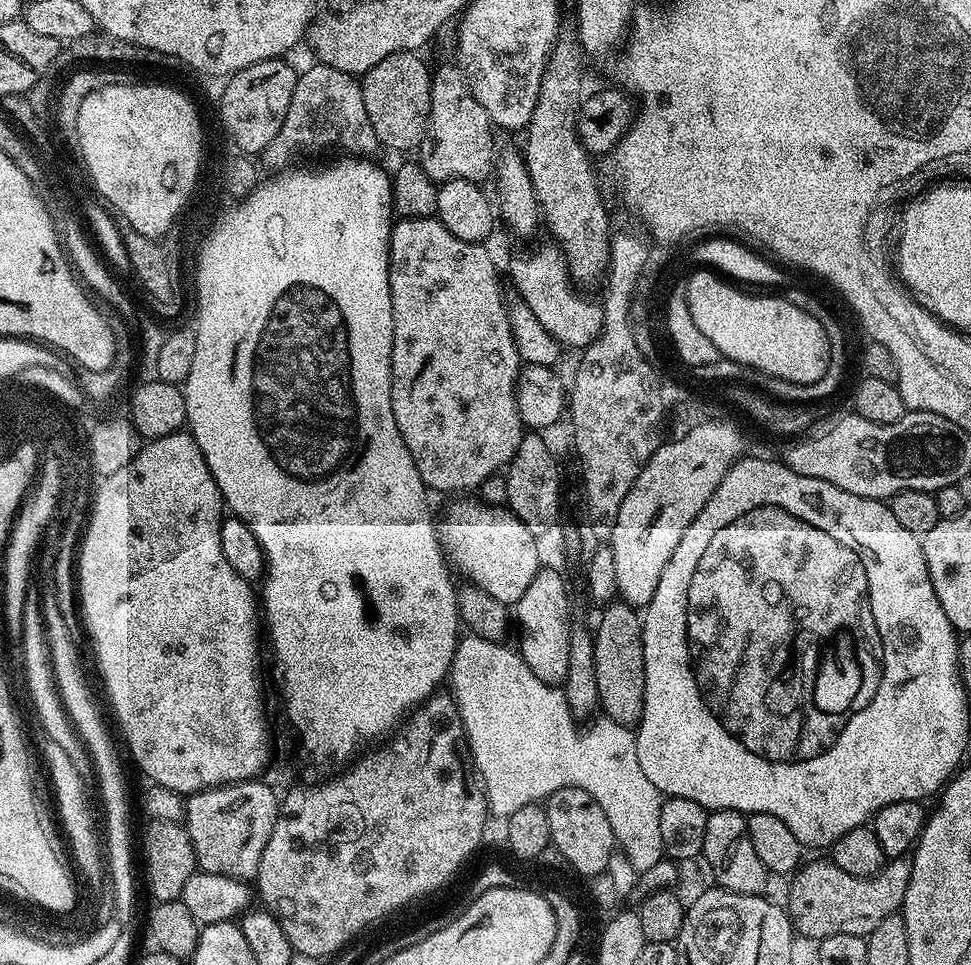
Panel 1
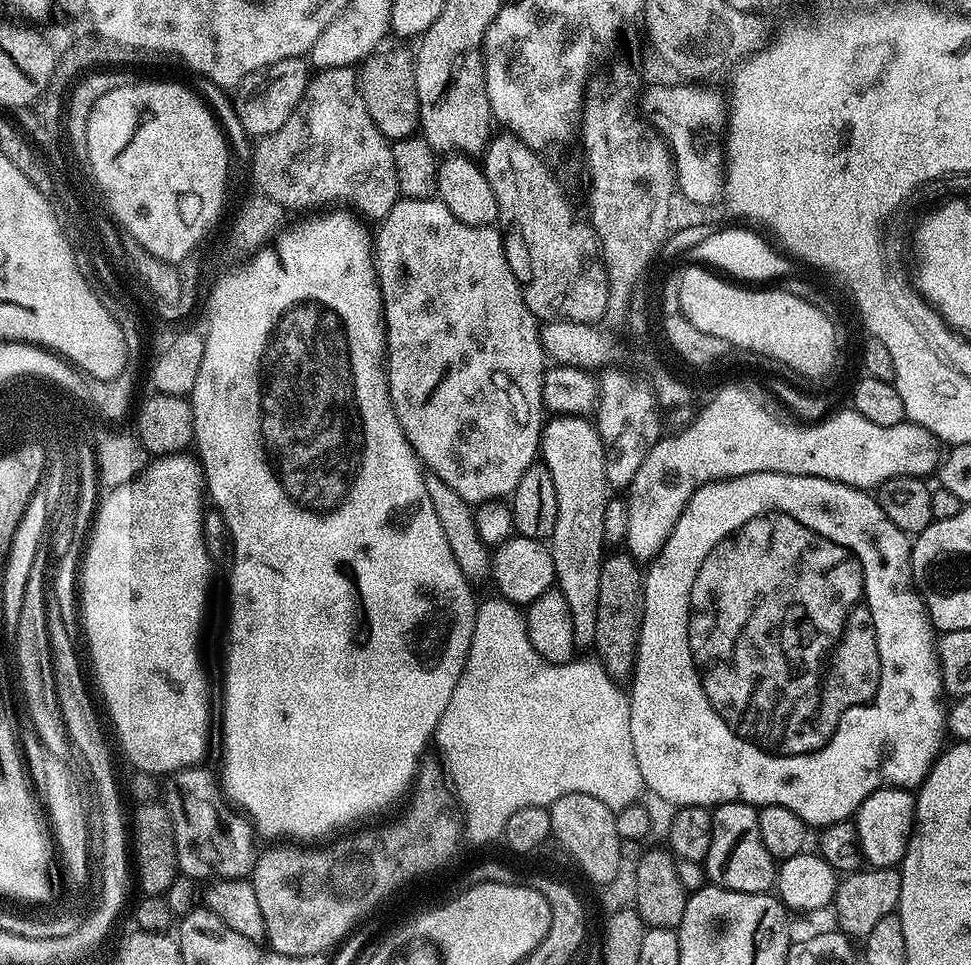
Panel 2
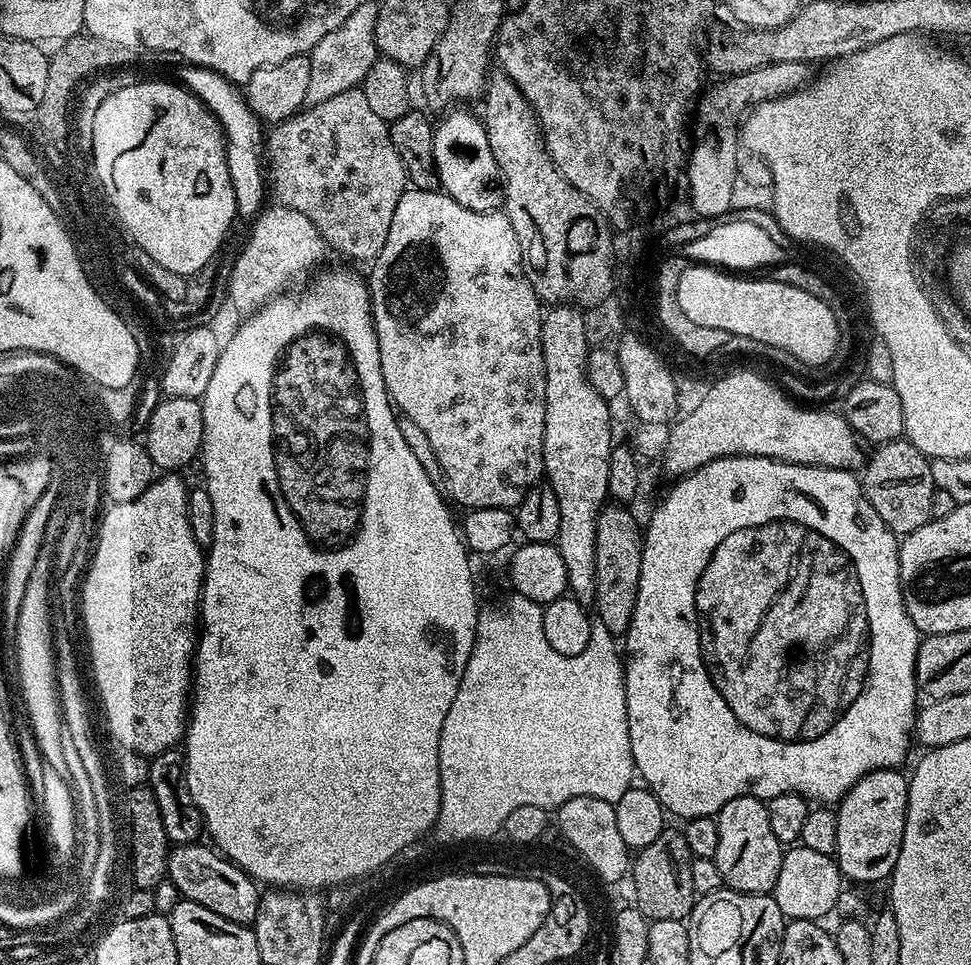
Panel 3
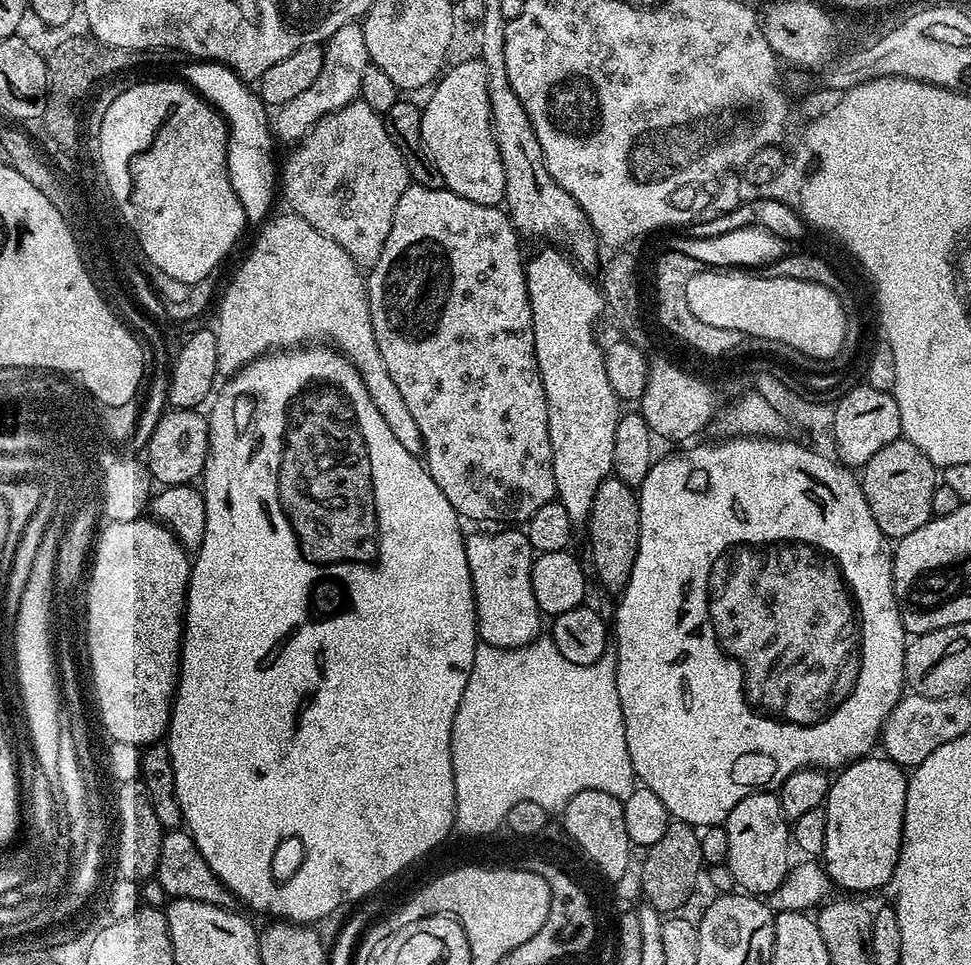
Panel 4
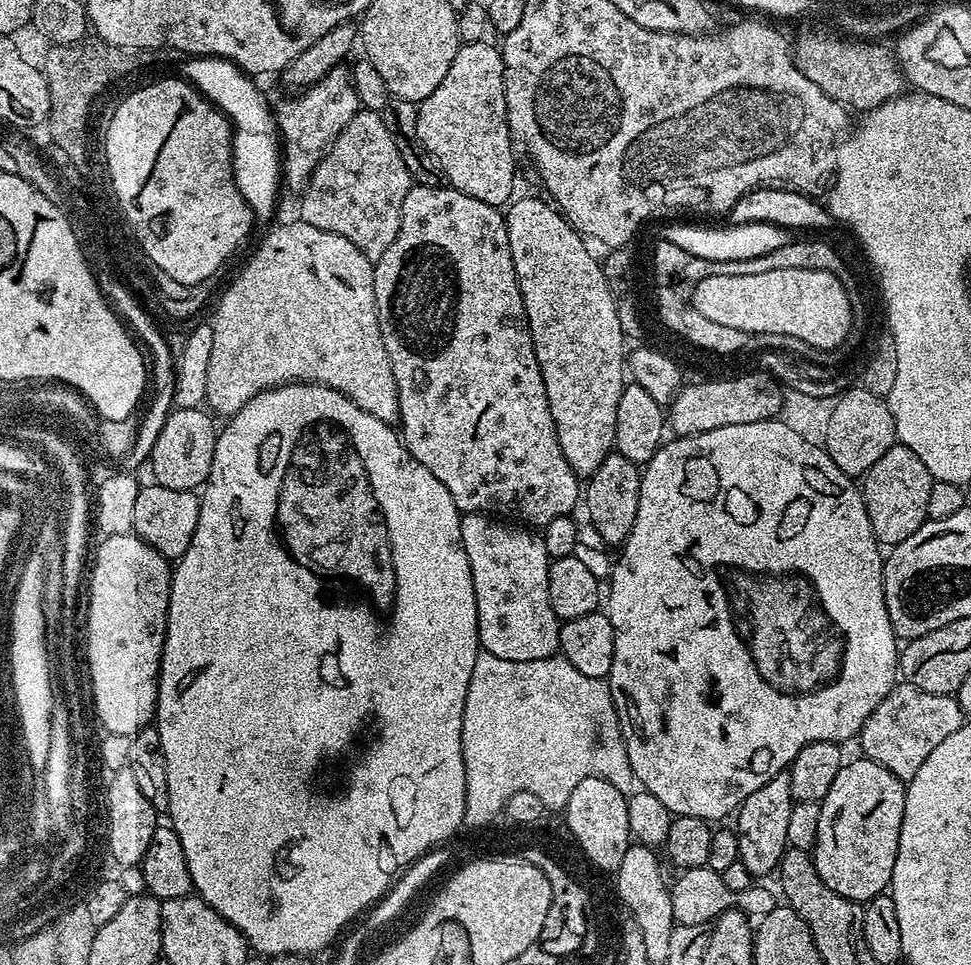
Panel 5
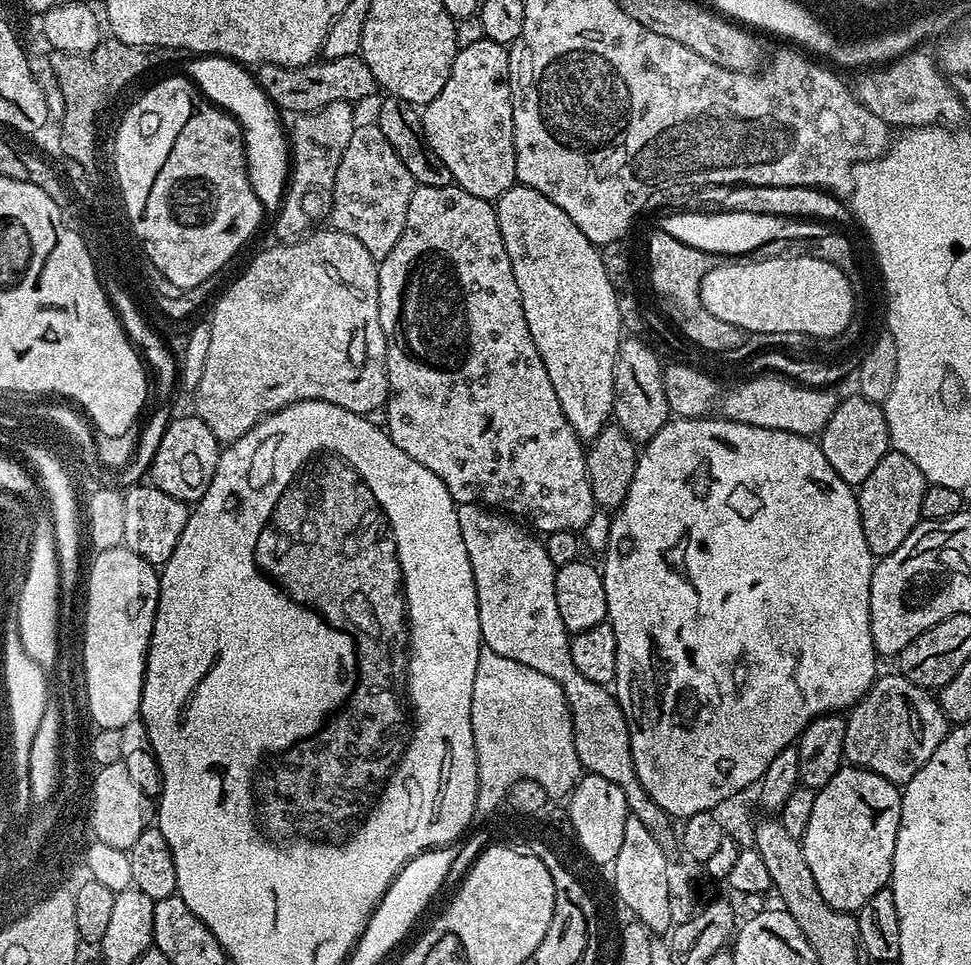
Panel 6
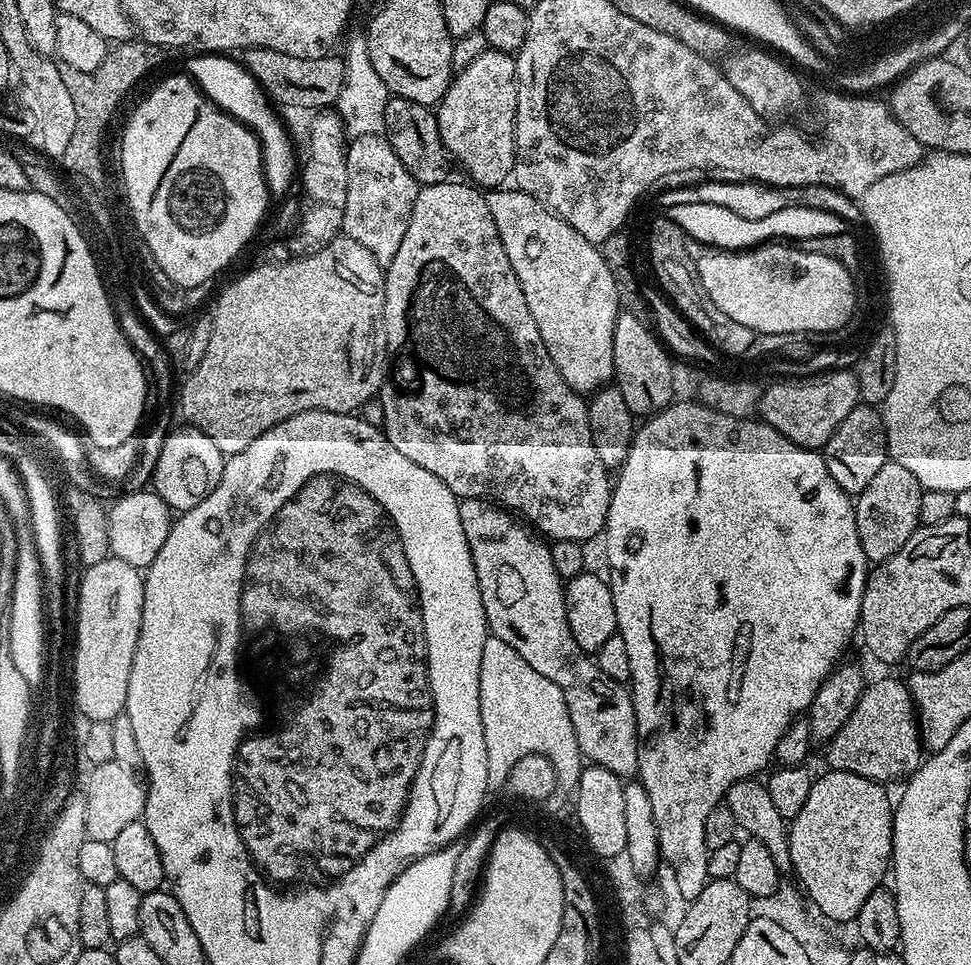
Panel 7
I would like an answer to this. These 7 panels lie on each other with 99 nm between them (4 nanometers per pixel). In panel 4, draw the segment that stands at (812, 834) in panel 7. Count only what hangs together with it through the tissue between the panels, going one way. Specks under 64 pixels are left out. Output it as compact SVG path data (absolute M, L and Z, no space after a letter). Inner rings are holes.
M869 754L835 773L828 786L828 799L823 805L826 814L826 846L822 867L837 889L845 888L848 891L845 893L860 894L856 892L872 892L883 884L884 887L891 885L904 837L907 789L905 769L883 754Z

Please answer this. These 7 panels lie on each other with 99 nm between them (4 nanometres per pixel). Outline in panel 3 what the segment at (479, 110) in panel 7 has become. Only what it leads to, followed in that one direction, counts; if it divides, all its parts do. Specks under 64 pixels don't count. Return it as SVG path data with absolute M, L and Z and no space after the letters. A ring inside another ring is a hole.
M452 110L432 129L434 166L440 179L440 188L454 202L462 202L466 210L495 212L504 203L504 185L500 179L500 167L494 162L484 121L468 110Z

